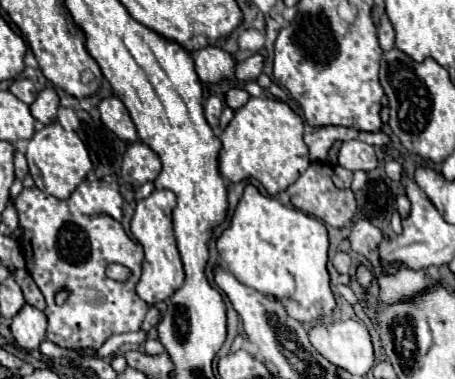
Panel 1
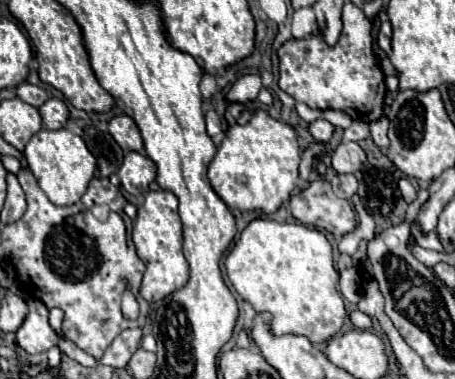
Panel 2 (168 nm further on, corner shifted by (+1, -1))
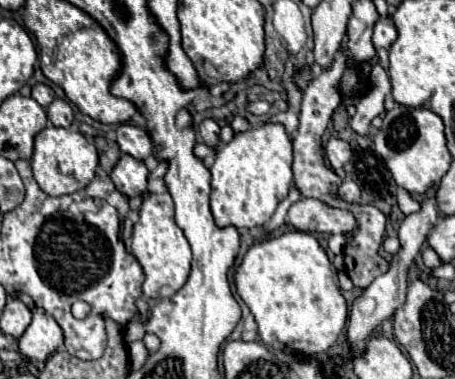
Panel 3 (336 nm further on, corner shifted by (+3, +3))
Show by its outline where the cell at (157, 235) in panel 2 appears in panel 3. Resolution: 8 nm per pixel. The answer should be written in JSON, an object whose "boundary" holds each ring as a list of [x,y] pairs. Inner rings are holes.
{"boundary":[[[151,193],[143,197],[143,205],[139,209],[139,223],[133,229],[133,257],[139,261],[145,273],[143,293],[149,299],[163,299],[175,295],[187,281],[191,269],[191,249],[173,219],[173,199],[169,193]]]}

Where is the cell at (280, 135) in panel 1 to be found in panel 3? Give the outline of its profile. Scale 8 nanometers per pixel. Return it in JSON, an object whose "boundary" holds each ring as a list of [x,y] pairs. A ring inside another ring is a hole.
{"boundary":[[[265,123],[259,127],[253,127],[245,133],[237,133],[229,143],[221,145],[221,149],[215,155],[215,163],[211,167],[211,213],[215,217],[217,227],[261,227],[265,225],[271,215],[275,213],[277,205],[287,197],[293,181],[291,171],[291,139],[287,137],[287,131],[279,123]]]}

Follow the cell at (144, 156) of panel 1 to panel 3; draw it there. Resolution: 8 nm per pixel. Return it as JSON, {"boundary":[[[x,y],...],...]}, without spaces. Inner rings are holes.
{"boundary":[[[121,155],[117,165],[111,171],[111,179],[119,193],[127,197],[137,197],[147,191],[147,167],[143,161],[133,159],[131,155]]]}

